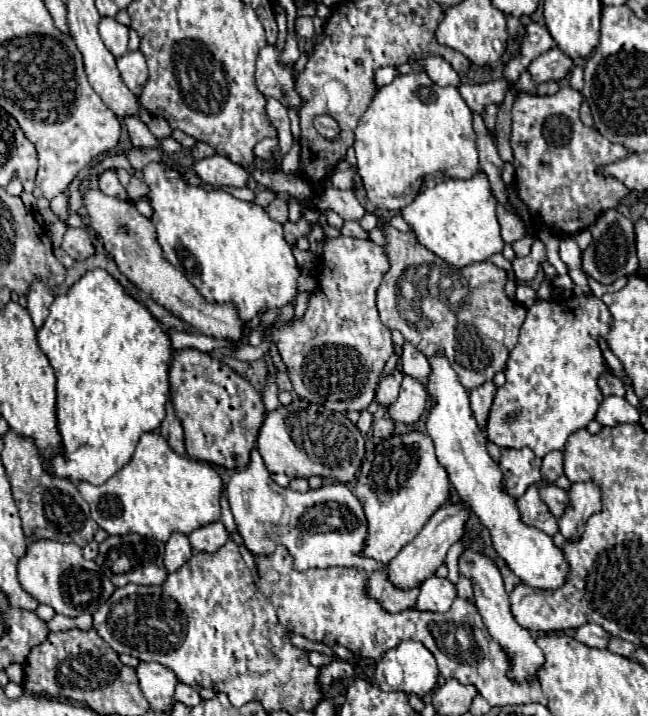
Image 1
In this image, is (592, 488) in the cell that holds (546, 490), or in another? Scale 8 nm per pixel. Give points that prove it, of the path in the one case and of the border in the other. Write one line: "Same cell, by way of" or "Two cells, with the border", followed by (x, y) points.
Two cells, with the border (557, 519), (561, 516), (561, 513), (564, 513), (564, 510), (568, 505), (569, 498), (567, 491)

